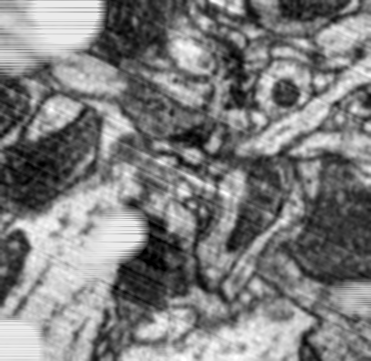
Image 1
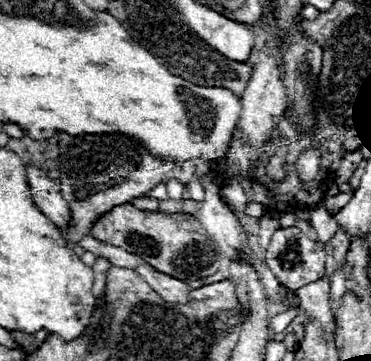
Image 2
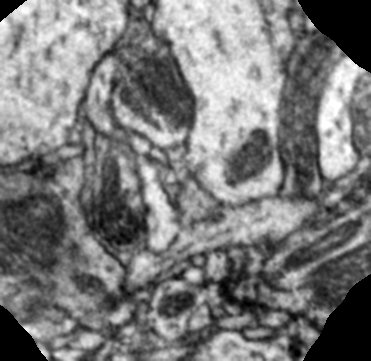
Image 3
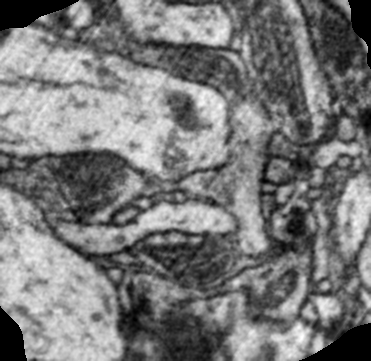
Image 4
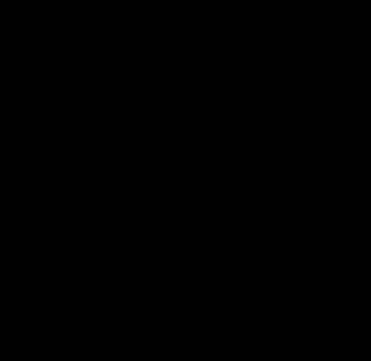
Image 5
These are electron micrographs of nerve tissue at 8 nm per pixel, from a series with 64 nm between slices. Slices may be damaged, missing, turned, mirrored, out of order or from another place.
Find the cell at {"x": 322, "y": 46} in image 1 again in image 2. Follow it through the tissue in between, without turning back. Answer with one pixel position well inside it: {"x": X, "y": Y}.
{"x": 356, "y": 329}

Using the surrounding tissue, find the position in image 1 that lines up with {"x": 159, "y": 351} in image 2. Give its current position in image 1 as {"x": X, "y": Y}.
{"x": 348, "y": 238}

